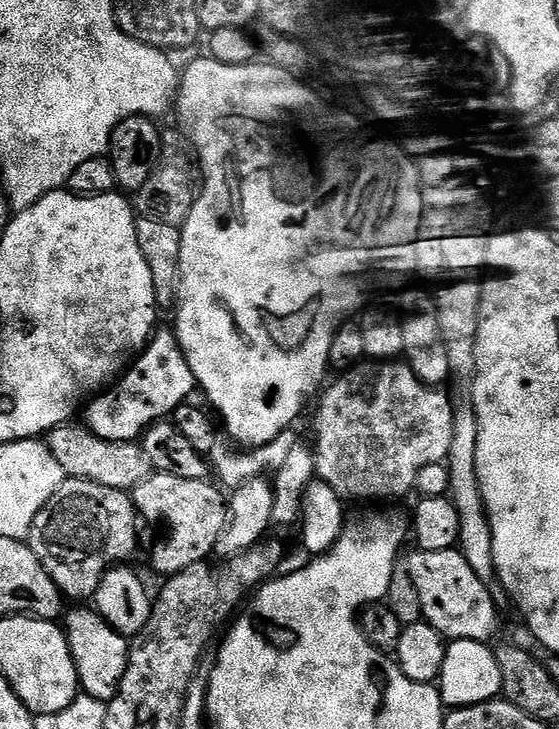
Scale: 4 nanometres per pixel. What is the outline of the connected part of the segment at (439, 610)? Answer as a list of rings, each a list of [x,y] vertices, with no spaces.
[[[456,548],[441,552],[416,550],[406,564],[406,571],[413,578],[414,588],[421,599],[423,619],[433,624],[445,638],[449,641],[491,641],[500,624],[500,612],[489,585],[470,566],[463,552]]]

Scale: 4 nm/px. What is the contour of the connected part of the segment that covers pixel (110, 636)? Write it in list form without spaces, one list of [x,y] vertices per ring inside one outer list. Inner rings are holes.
[[[76,606],[63,617],[62,624],[66,629],[68,645],[76,659],[76,672],[80,675],[83,691],[94,699],[107,702],[115,700],[120,693],[120,683],[126,674],[128,665],[129,641],[121,632],[116,632],[105,624],[99,612],[88,606]]]

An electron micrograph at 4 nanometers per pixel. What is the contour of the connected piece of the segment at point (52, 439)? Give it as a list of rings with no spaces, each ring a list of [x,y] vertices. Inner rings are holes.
[[[80,422],[59,424],[47,433],[46,443],[69,477],[98,482],[98,486],[110,486],[112,490],[131,493],[154,475],[154,462],[139,443],[131,440],[110,442],[106,438],[98,438],[98,434]]]

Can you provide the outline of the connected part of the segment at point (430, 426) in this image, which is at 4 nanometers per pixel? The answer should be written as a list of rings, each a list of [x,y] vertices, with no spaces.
[[[361,362],[355,368],[348,369],[347,372],[337,375],[336,381],[319,393],[318,401],[320,405],[316,408],[316,417],[312,420],[312,432],[316,435],[314,451],[316,453],[316,476],[324,481],[326,486],[330,486],[345,501],[351,500],[396,500],[399,496],[410,493],[416,487],[416,479],[419,472],[426,466],[443,464],[450,454],[450,442],[454,442],[454,410],[452,409],[453,397],[448,396],[444,390],[433,390],[417,380],[411,368],[404,362]]]

